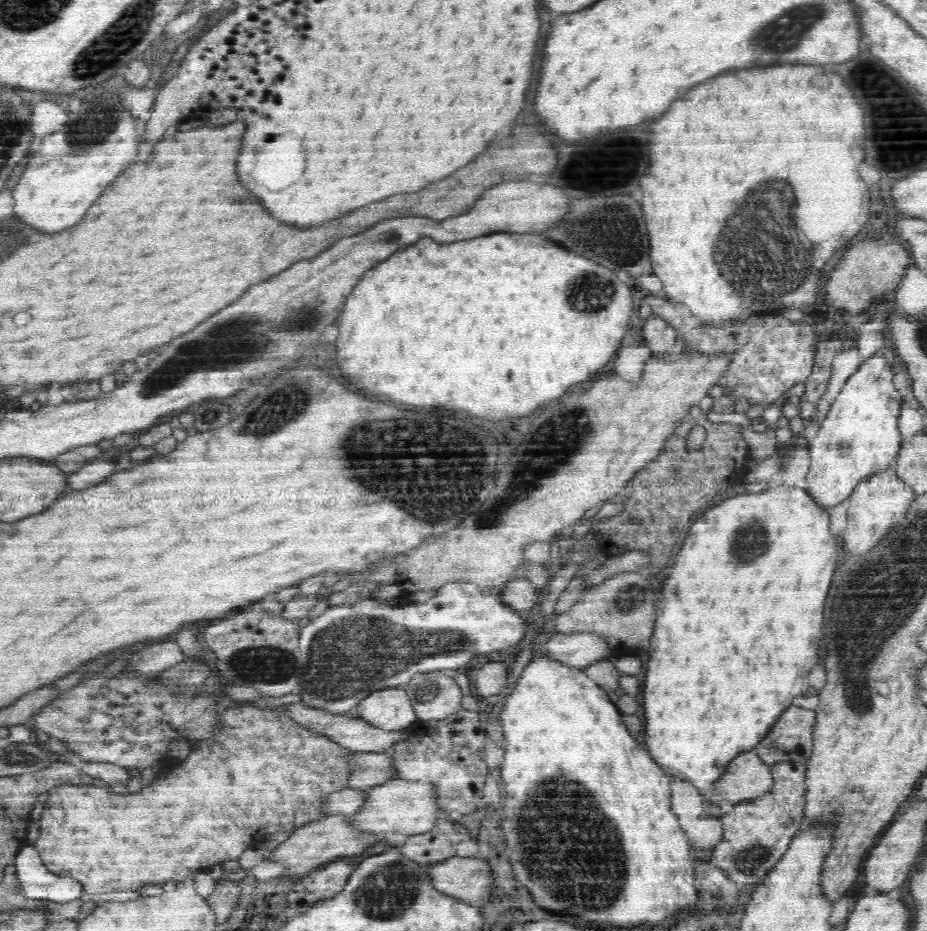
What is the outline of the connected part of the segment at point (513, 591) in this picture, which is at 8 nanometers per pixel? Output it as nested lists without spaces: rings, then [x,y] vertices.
[[[526,576],[521,578],[512,577],[505,584],[505,590],[500,593],[506,604],[518,610],[529,610],[541,601],[545,594],[545,587],[537,586]]]

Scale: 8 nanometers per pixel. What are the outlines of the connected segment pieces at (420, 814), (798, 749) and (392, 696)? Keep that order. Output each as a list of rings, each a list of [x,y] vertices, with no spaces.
[[[402,780],[386,782],[370,789],[370,798],[364,808],[356,814],[354,823],[372,832],[387,832],[408,835],[428,832],[440,822],[440,814],[445,812],[440,805],[440,787],[432,781]]]
[[[788,705],[777,716],[776,722],[769,728],[769,731],[754,746],[759,758],[768,766],[774,762],[790,762],[794,757],[807,761],[811,756],[813,748],[813,726],[815,723],[815,710],[807,709],[798,705]]]
[[[392,685],[376,689],[357,705],[358,714],[384,728],[405,727],[418,719],[408,700],[404,686]]]

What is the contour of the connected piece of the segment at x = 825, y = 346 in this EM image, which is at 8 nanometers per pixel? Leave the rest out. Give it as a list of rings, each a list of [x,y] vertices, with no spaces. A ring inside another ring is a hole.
[[[820,336],[820,344],[817,348],[815,354],[815,361],[810,374],[805,378],[805,392],[801,396],[801,417],[809,418],[814,415],[816,408],[818,407],[819,400],[826,394],[827,388],[829,385],[829,380],[831,374],[833,372],[833,359],[836,354],[842,347],[842,342],[840,342],[840,338],[836,338],[836,336],[832,336],[832,338],[828,337],[824,342],[822,342],[822,336]]]

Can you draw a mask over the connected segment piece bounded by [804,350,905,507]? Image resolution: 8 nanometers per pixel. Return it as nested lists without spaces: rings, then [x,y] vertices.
[[[876,350],[872,356],[867,356],[857,369],[845,378],[845,383],[836,398],[832,401],[829,412],[820,422],[820,426],[812,440],[810,440],[810,452],[812,453],[812,468],[806,478],[804,486],[810,488],[812,496],[820,500],[820,504],[832,504],[844,500],[846,496],[852,494],[852,488],[858,484],[866,475],[881,471],[890,467],[890,462],[894,460],[896,452],[900,450],[902,444],[902,434],[900,434],[900,420],[902,408],[905,404],[902,400],[902,392],[896,388],[892,380],[892,362],[886,358],[884,352]]]

